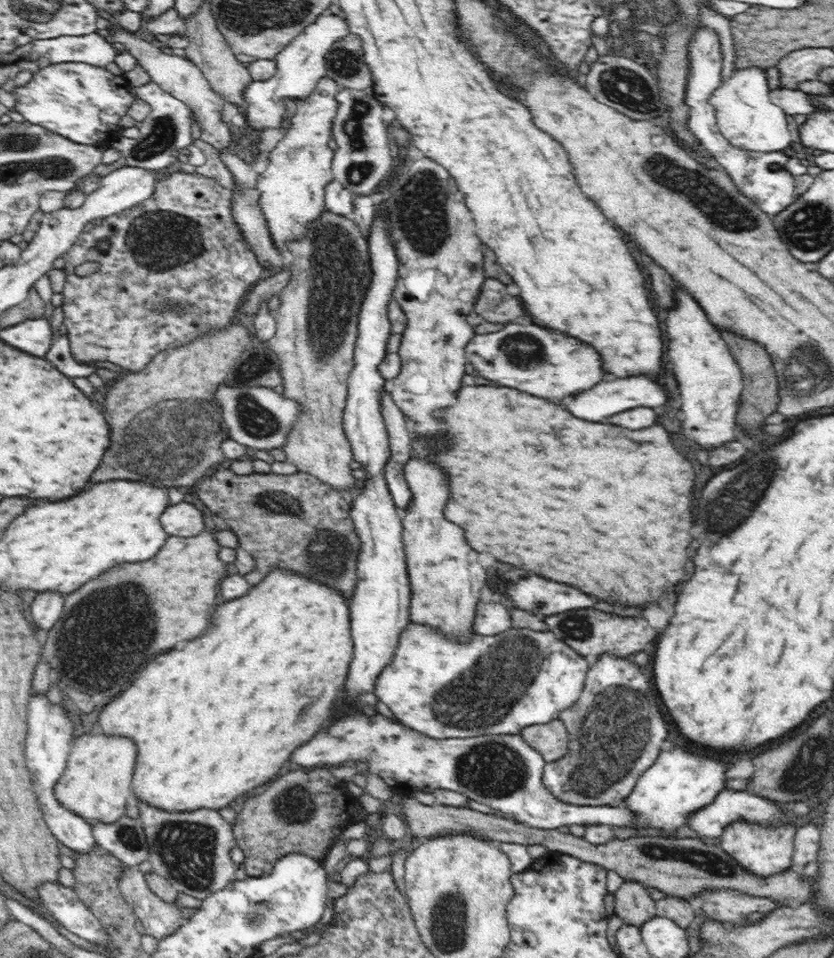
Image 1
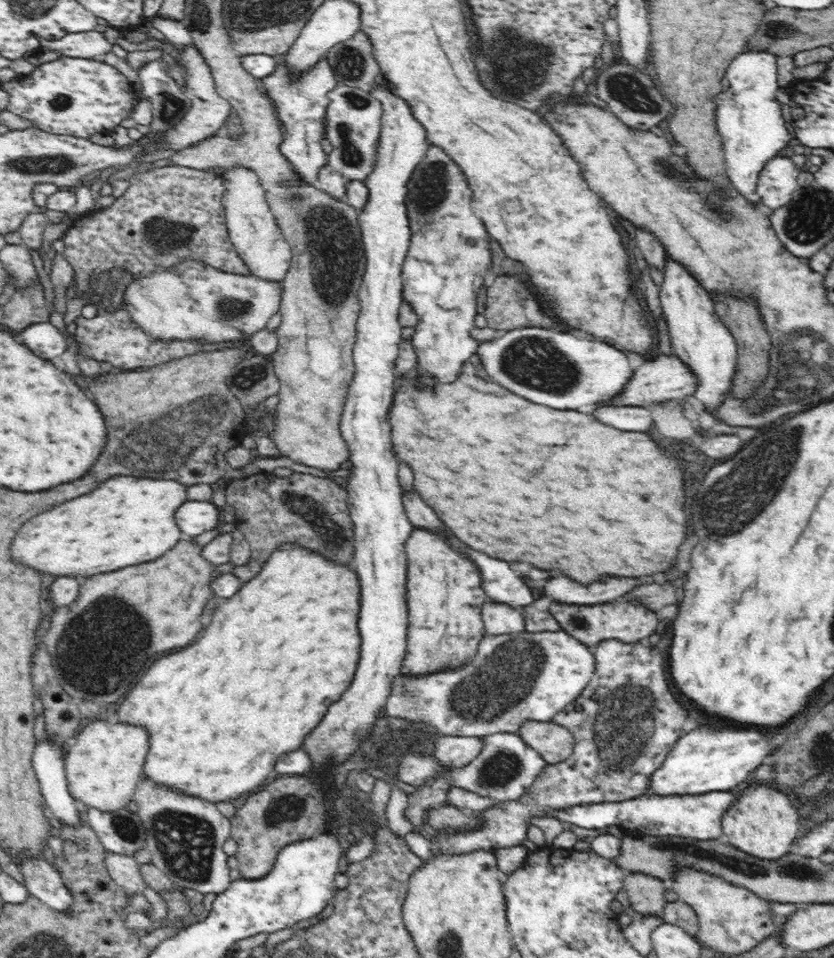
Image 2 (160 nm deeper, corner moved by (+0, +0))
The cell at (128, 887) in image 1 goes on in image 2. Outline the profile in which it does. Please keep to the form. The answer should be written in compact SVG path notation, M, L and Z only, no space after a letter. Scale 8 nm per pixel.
M106 851L104 862L113 882L124 889L129 897L144 892L147 883L133 856Z

